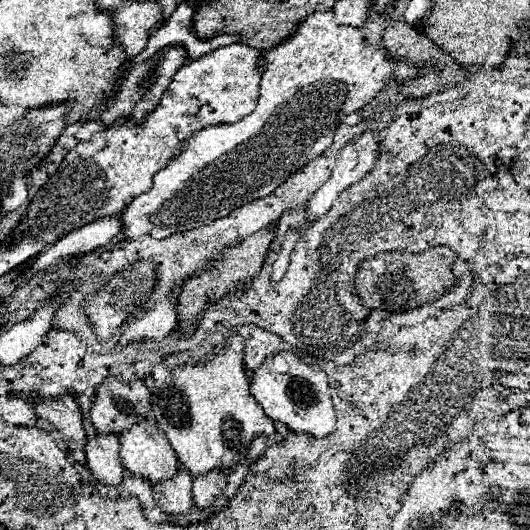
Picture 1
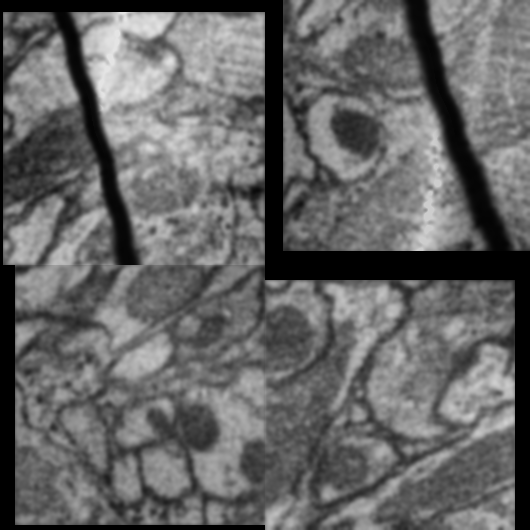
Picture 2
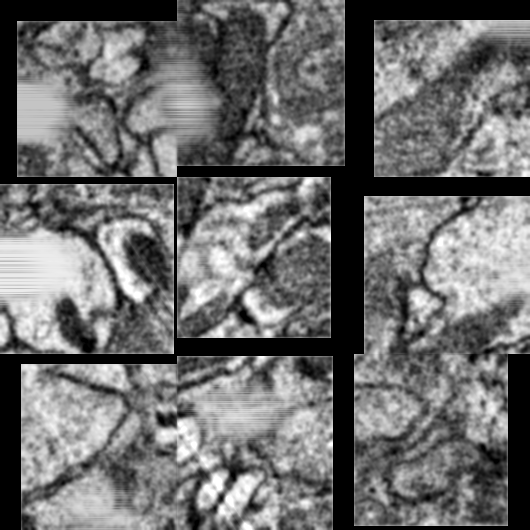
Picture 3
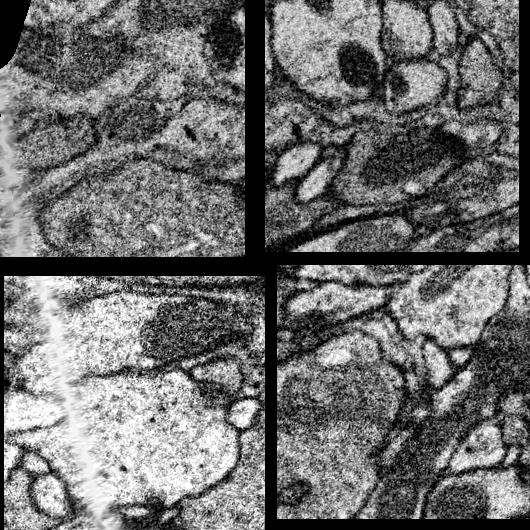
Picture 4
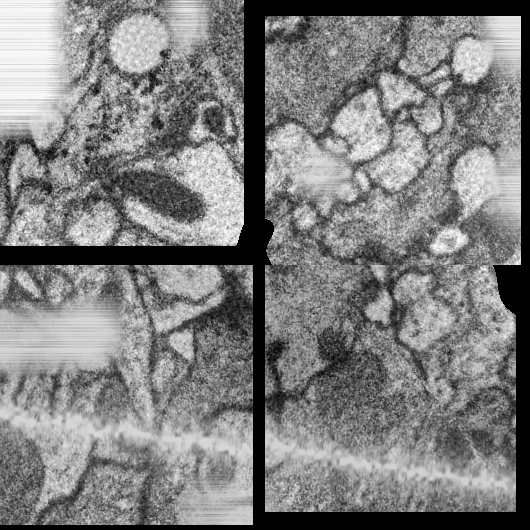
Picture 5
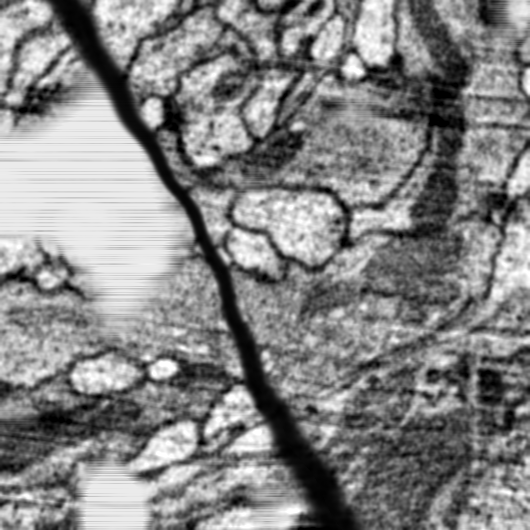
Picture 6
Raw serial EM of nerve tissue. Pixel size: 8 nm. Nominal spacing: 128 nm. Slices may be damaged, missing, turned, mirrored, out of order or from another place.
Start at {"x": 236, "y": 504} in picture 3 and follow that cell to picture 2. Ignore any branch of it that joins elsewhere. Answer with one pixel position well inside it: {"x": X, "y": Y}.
{"x": 57, "y": 264}

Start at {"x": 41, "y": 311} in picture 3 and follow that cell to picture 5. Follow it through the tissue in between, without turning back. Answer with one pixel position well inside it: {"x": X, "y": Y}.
{"x": 194, "y": 197}

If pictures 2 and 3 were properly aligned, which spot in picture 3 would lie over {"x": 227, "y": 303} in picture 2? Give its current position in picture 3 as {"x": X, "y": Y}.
{"x": 180, "y": 484}

